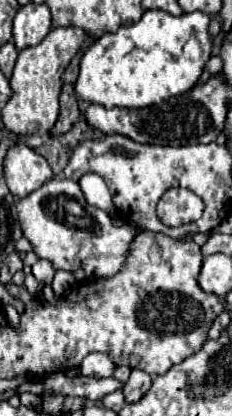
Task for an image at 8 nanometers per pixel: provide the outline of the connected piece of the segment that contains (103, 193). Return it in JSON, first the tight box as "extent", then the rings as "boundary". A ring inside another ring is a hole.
{"extent":[79,174,115,214],"boundary":[[[85,174],[79,180],[79,186],[81,186],[81,192],[83,192],[85,200],[91,206],[97,206],[97,208],[105,210],[107,214],[115,214],[115,206],[113,206],[113,200],[111,200],[111,192],[105,186],[105,182],[103,182],[101,176],[97,176],[97,174]]]}

